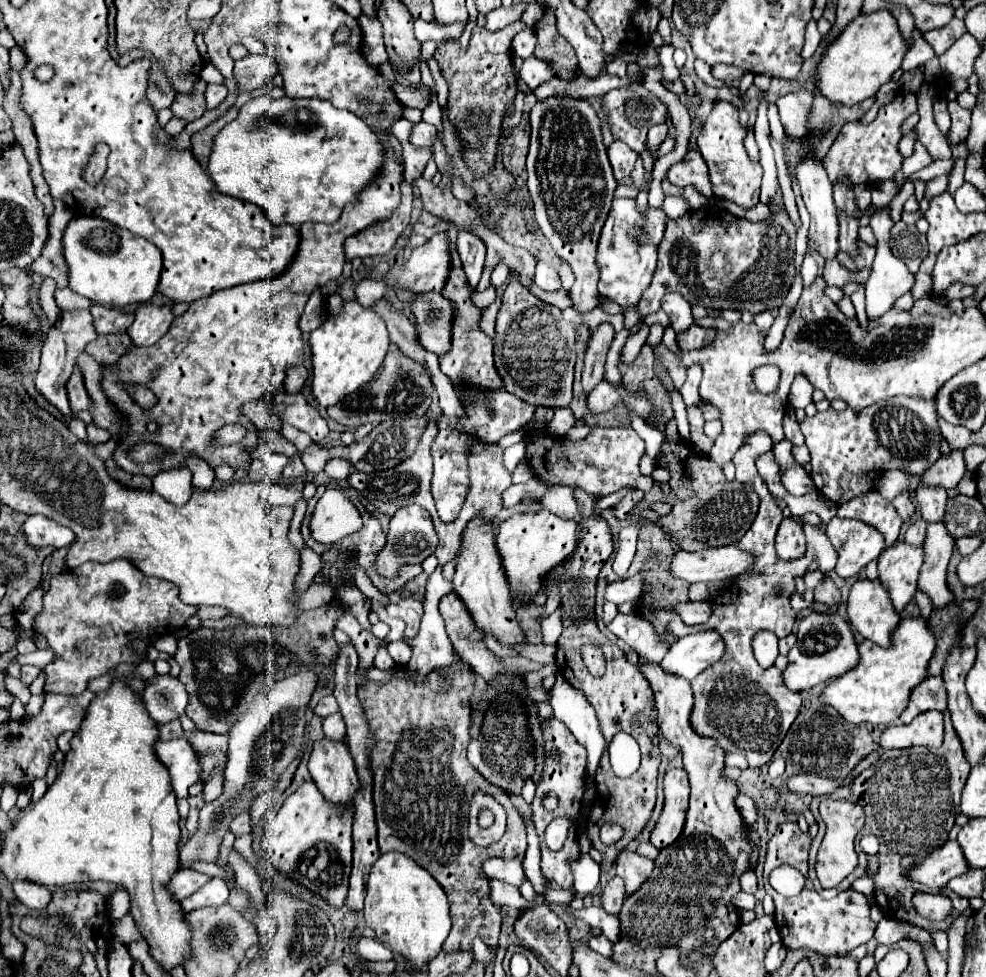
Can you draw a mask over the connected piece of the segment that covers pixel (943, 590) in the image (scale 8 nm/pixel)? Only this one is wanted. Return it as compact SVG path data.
M935 521L927 523L927 535L923 547L927 557L919 573L919 589L931 597L935 607L949 605L953 601L953 595L947 589L945 573L955 547L955 539L947 533L947 527L941 521Z

